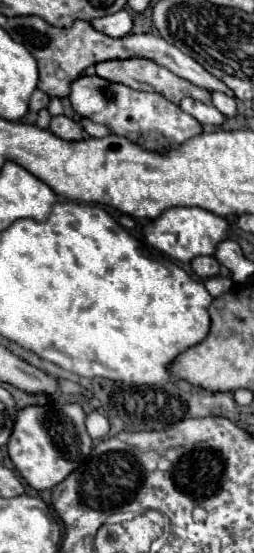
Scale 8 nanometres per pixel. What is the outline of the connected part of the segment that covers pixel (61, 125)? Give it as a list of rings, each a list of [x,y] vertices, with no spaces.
[[[58,115],[58,117],[52,117],[50,121],[50,131],[54,135],[58,135],[60,139],[66,139],[66,141],[78,141],[82,139],[82,129],[80,125],[76,125],[72,119],[64,117],[64,115]]]

